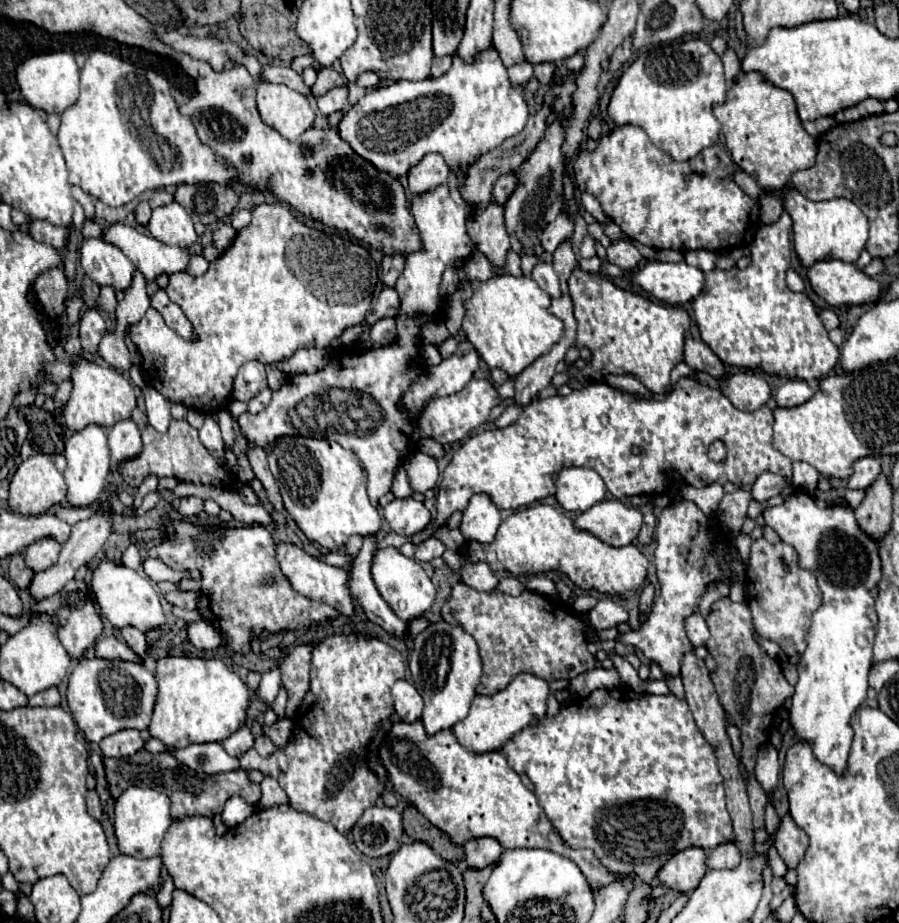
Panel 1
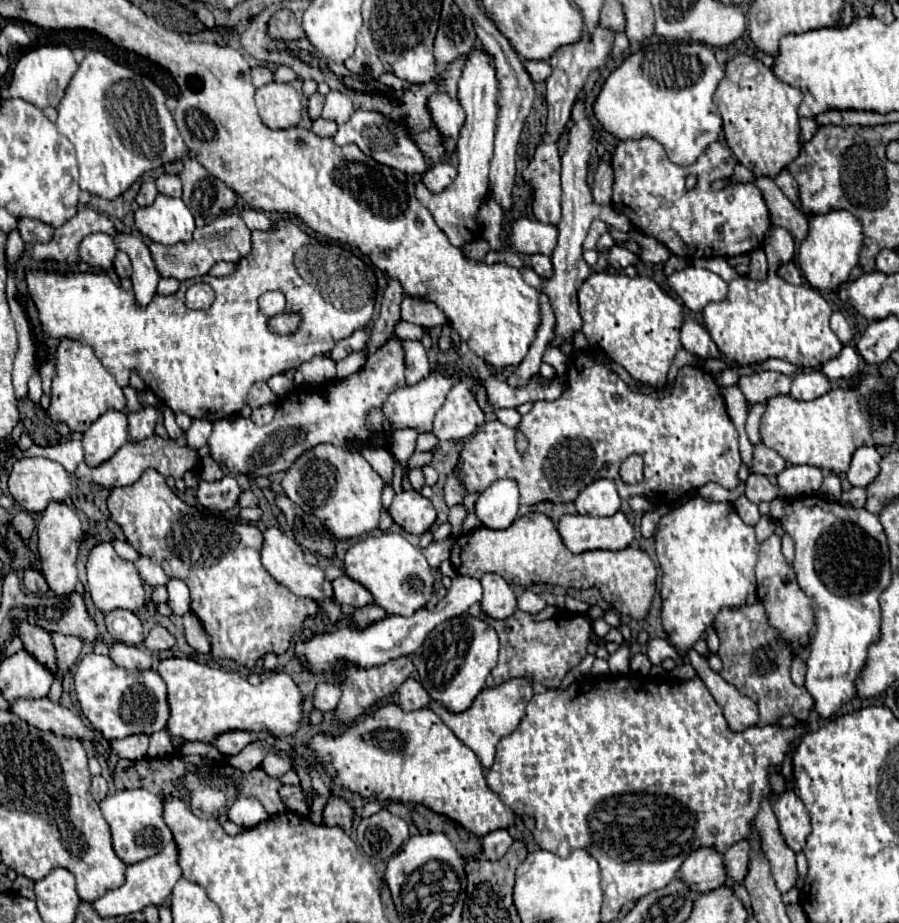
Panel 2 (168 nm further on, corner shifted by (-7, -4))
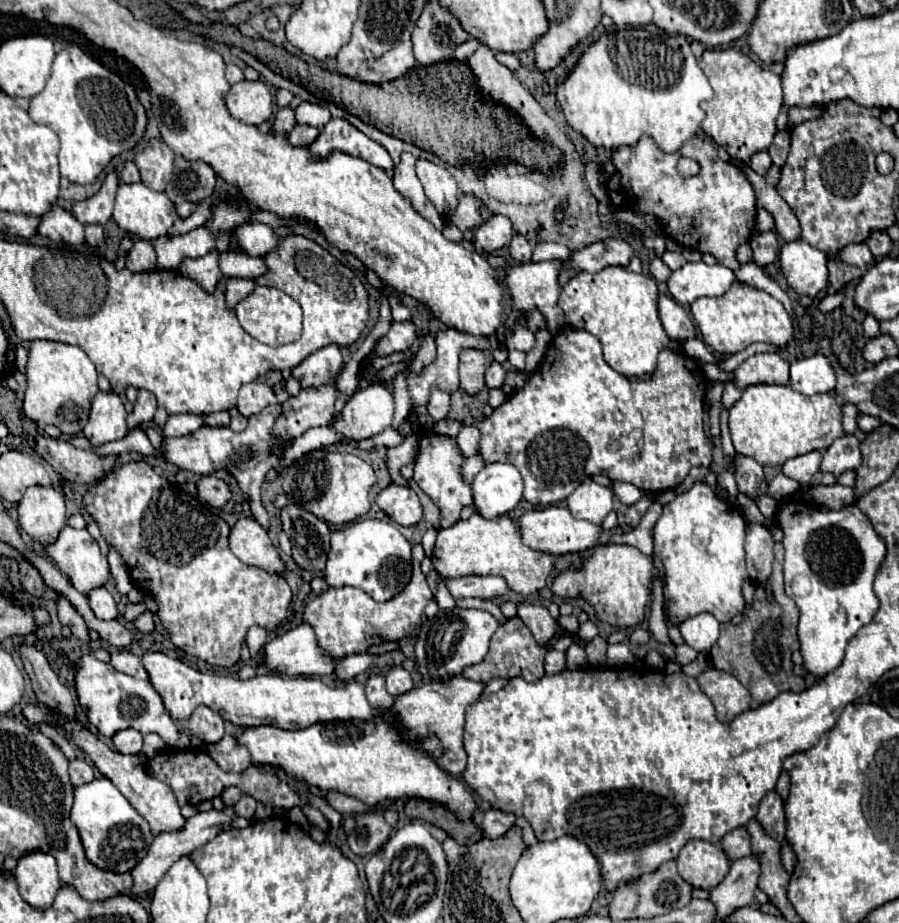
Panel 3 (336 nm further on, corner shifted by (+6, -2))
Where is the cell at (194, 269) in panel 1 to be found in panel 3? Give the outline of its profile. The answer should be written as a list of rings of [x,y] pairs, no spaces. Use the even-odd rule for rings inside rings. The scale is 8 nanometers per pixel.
[[[220,254],[220,270],[224,276],[240,276],[240,278],[258,278],[266,274],[268,266],[264,258],[252,258],[252,256],[242,256],[242,254]]]

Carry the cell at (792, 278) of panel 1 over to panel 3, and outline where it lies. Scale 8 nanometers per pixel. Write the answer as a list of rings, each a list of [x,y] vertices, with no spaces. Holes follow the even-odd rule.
[[[766,232],[766,234],[758,234],[752,240],[752,250],[754,250],[754,260],[758,266],[770,266],[776,260],[776,250],[778,250],[778,240],[776,234]]]

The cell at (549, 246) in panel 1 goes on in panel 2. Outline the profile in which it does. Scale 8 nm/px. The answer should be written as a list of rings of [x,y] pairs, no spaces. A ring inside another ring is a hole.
[[[521,218],[511,224],[509,242],[521,254],[551,256],[551,252],[555,250],[555,244],[557,244],[557,236],[559,236],[557,226],[543,224],[539,220],[531,220],[531,218]]]

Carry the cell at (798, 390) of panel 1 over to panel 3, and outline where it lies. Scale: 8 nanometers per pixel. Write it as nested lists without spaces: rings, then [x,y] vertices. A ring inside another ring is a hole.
[[[814,354],[792,362],[790,366],[790,388],[802,394],[824,394],[832,392],[836,386],[836,376],[830,360],[824,354]]]

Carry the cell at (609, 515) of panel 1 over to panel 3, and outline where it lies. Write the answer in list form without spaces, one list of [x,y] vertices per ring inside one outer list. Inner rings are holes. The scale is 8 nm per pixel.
[[[548,506],[544,510],[530,510],[530,512],[524,512],[518,520],[518,532],[520,532],[520,538],[522,538],[522,544],[530,546],[532,550],[538,550],[538,552],[546,552],[546,554],[566,554],[566,552],[580,552],[580,550],[588,550],[592,548],[602,530],[600,526],[592,524],[592,522],[586,522],[586,520],[576,520],[568,508],[560,508],[560,506]]]

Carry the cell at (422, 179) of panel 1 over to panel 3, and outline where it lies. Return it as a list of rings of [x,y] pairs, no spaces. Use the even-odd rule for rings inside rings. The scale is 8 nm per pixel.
[[[416,160],[416,174],[424,186],[428,200],[434,204],[438,214],[448,220],[458,206],[458,184],[454,176],[446,168],[428,160]]]

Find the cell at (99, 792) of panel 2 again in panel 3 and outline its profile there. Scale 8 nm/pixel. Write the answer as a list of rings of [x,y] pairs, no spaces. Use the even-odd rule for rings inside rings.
[[[74,758],[70,762],[70,780],[74,786],[80,786],[80,784],[86,784],[94,778],[94,766],[92,762],[84,760],[84,758]]]

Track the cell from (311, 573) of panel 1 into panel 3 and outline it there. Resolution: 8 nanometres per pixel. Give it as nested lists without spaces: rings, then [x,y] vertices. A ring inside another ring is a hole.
[[[238,518],[230,528],[230,550],[244,562],[264,568],[272,574],[284,570],[276,548],[272,546],[268,532],[254,518]]]

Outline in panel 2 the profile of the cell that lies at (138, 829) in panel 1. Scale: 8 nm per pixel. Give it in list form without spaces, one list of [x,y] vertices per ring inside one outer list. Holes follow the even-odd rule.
[[[117,790],[113,796],[107,796],[101,802],[101,812],[111,826],[113,850],[125,864],[135,864],[149,856],[155,856],[163,844],[173,840],[173,834],[163,820],[163,800],[149,790]]]

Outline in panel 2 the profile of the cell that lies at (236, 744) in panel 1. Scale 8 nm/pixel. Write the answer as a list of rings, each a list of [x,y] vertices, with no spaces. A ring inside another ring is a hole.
[[[235,730],[235,732],[225,732],[221,736],[215,738],[215,746],[221,750],[221,754],[225,756],[235,756],[239,754],[247,744],[255,742],[253,736],[249,732],[243,732],[243,730]]]

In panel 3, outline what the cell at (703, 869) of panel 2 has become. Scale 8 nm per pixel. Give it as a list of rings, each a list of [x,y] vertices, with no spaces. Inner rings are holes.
[[[690,840],[678,854],[678,872],[694,888],[716,888],[730,870],[730,858],[726,852],[702,840]]]

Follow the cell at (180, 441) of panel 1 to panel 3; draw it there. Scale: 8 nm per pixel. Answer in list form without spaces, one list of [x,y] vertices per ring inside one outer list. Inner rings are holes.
[[[38,436],[34,444],[36,454],[50,464],[50,468],[66,482],[94,484],[114,468],[114,456],[96,456],[80,450],[66,440]]]

